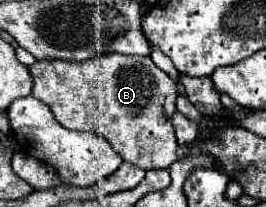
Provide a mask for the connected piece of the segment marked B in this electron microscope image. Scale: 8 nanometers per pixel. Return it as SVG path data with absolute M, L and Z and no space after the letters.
M104 53L80 65L36 61L30 73L34 77L32 95L50 105L60 125L106 137L124 161L144 171L170 167L178 159L178 141L170 123L170 111L176 111L178 85L150 57Z

